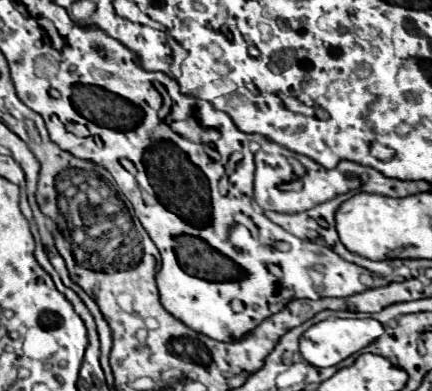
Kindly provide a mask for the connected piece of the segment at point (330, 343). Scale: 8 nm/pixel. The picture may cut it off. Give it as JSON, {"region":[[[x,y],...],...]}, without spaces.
{"region":[[[371,317],[365,319],[325,319],[313,327],[309,327],[299,339],[299,351],[303,359],[315,367],[331,367],[347,359],[349,355],[361,351],[371,341],[383,335],[383,325]]]}

